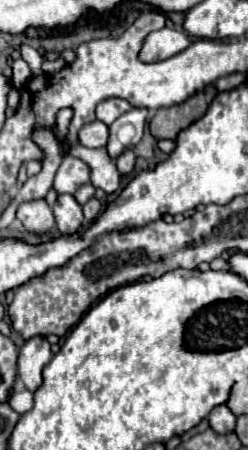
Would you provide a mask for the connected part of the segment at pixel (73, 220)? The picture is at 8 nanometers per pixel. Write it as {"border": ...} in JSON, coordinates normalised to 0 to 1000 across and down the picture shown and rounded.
{"border":[[[242,431],[226,453],[210,458],[210,467],[218,467],[226,502],[258,524],[298,520],[331,507],[331,498],[339,498],[331,462],[323,462],[323,453],[306,449],[306,440],[290,431]]]}

